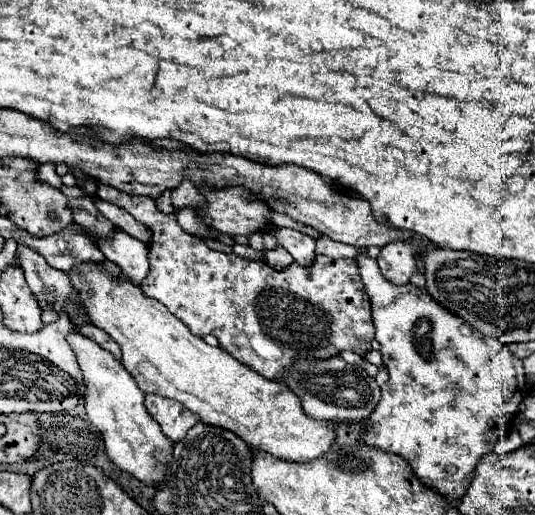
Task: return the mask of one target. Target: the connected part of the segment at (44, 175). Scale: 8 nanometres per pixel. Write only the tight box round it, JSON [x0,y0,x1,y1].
[36,165,62,189]

